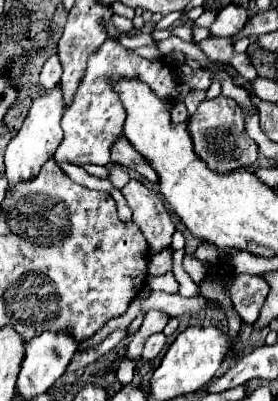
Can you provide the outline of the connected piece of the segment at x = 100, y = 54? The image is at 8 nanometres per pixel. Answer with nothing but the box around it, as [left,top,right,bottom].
[53,38,177,166]

